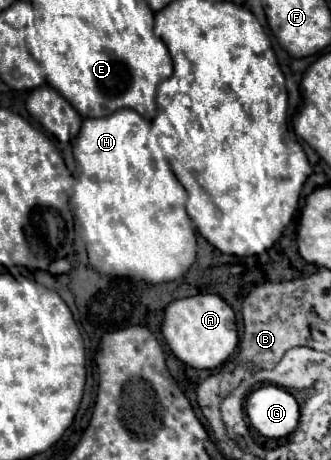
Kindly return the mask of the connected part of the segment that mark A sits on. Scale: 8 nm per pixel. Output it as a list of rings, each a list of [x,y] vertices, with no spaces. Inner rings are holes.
[[[197,294],[189,298],[179,298],[165,308],[161,332],[173,354],[193,368],[217,368],[221,366],[237,348],[239,336],[235,326],[233,308],[217,294]]]

